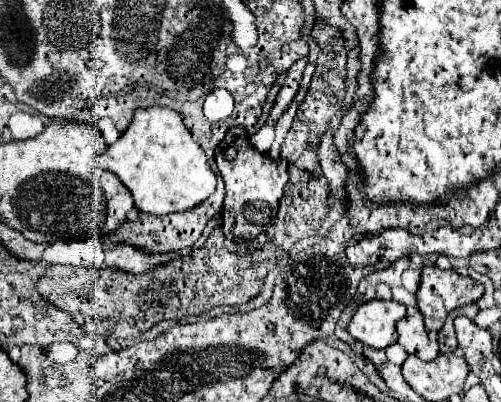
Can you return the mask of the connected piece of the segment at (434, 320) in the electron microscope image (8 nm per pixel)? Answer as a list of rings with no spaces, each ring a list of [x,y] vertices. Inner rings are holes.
[[[424,266],[422,268],[422,282],[416,292],[416,298],[418,298],[418,308],[426,320],[426,330],[438,332],[450,310],[454,310],[458,306],[474,304],[482,298],[482,294],[484,294],[484,286],[480,282],[472,280],[470,276],[460,276],[454,270],[440,270],[438,266]]]

